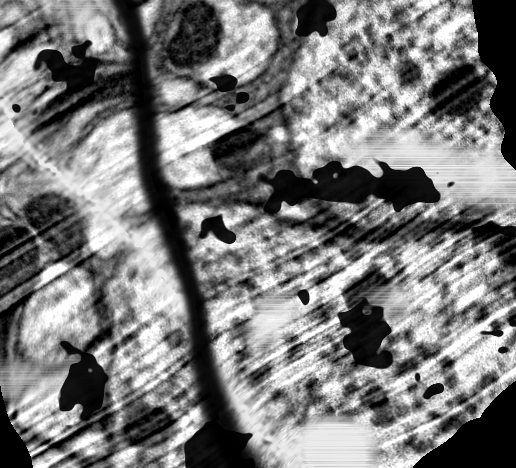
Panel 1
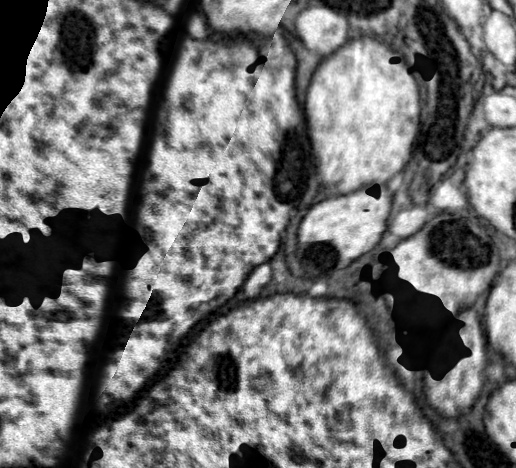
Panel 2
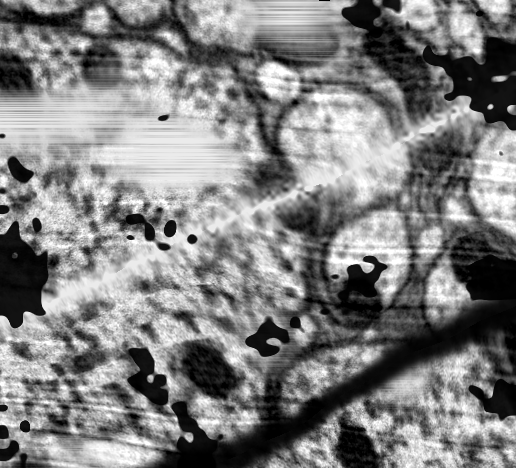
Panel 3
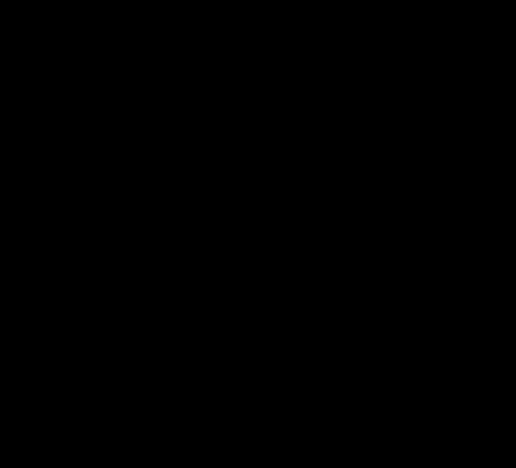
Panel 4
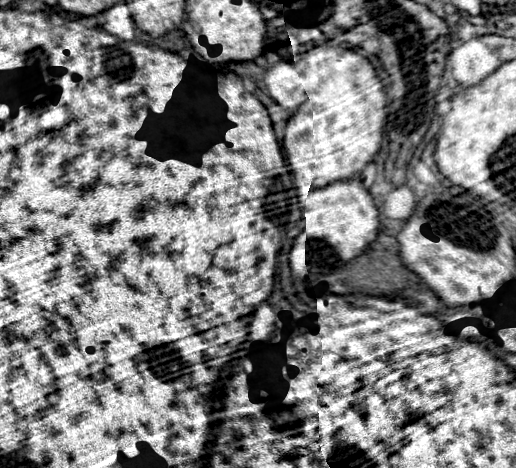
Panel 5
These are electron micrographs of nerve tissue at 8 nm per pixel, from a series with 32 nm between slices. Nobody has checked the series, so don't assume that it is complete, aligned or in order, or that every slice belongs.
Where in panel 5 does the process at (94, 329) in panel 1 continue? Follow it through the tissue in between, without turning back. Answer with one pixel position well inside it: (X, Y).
(220, 25)

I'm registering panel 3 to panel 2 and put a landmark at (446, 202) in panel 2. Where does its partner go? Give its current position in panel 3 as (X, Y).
(457, 216)

